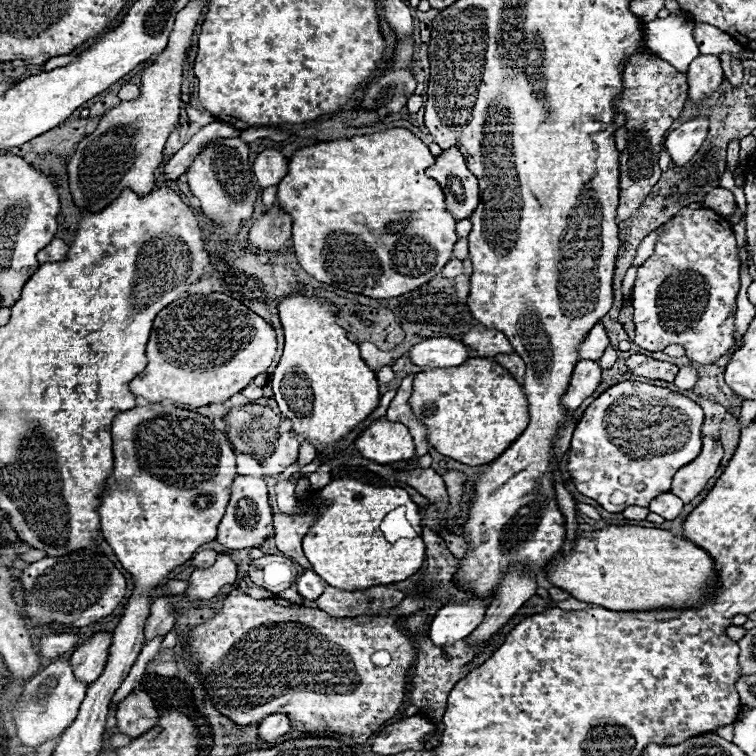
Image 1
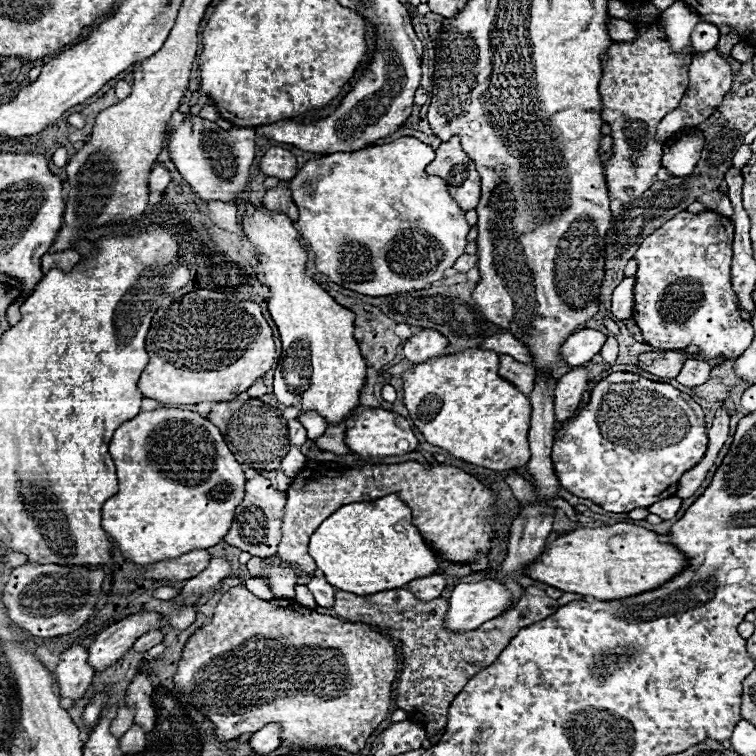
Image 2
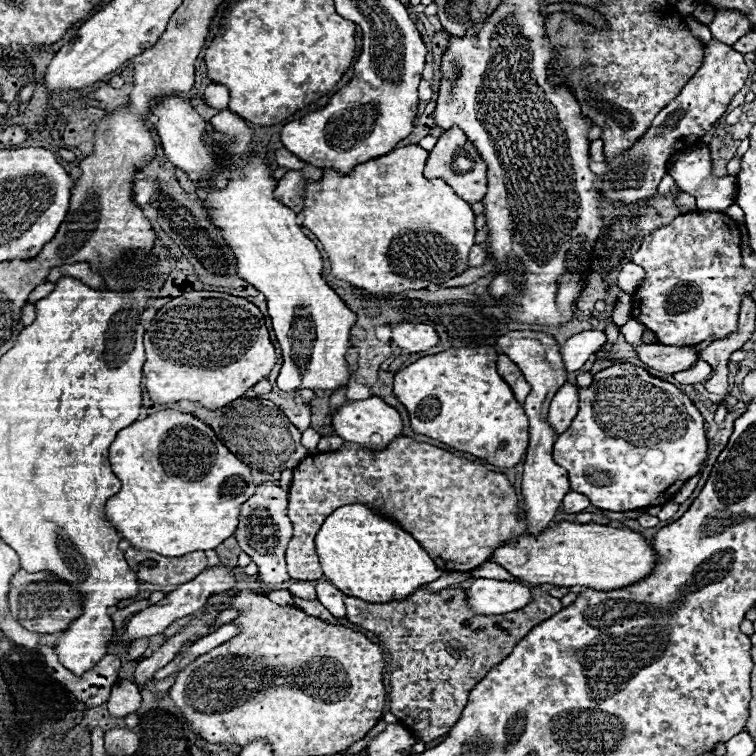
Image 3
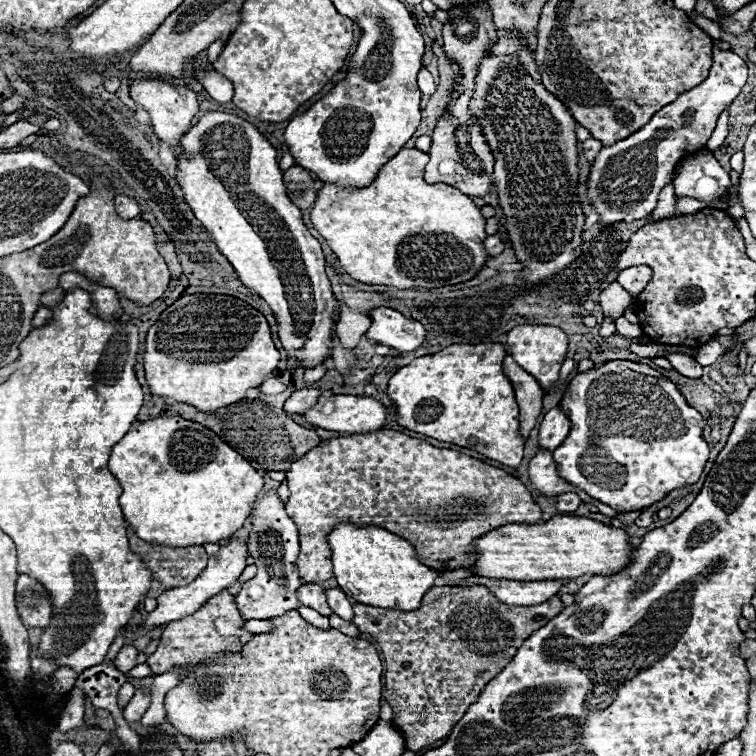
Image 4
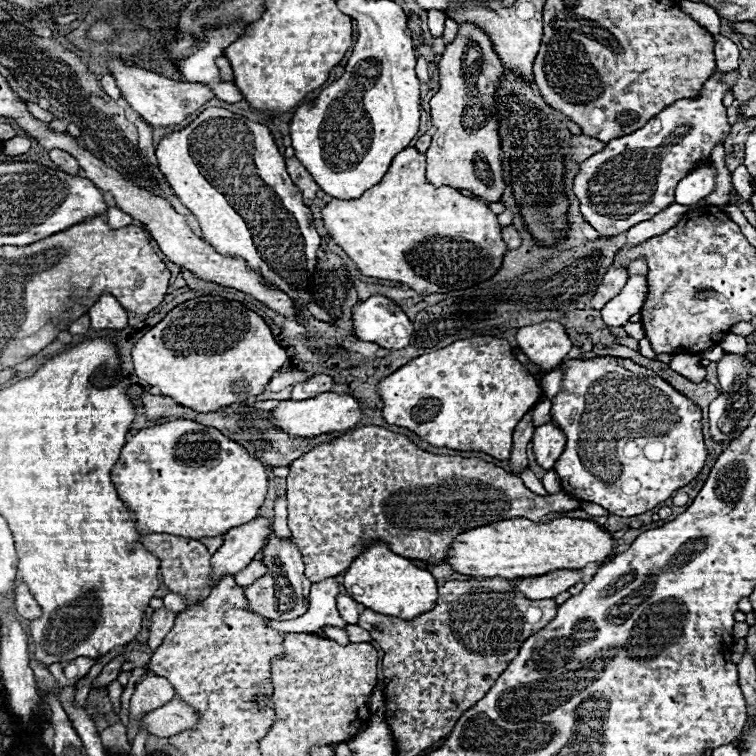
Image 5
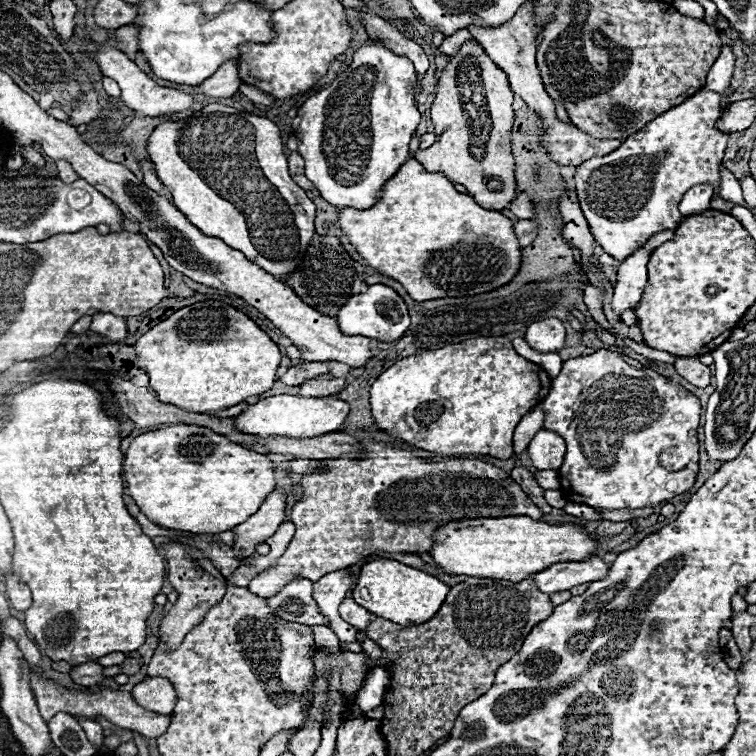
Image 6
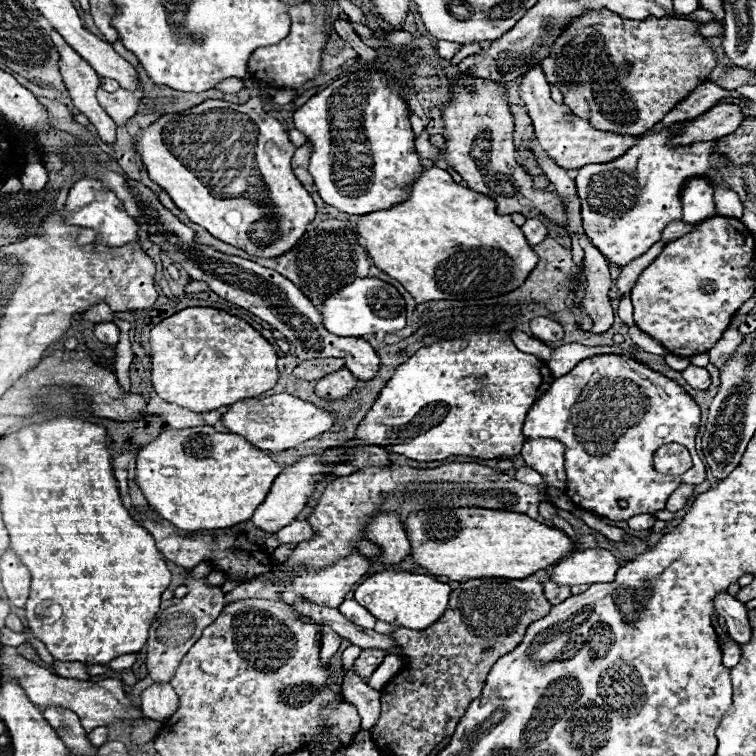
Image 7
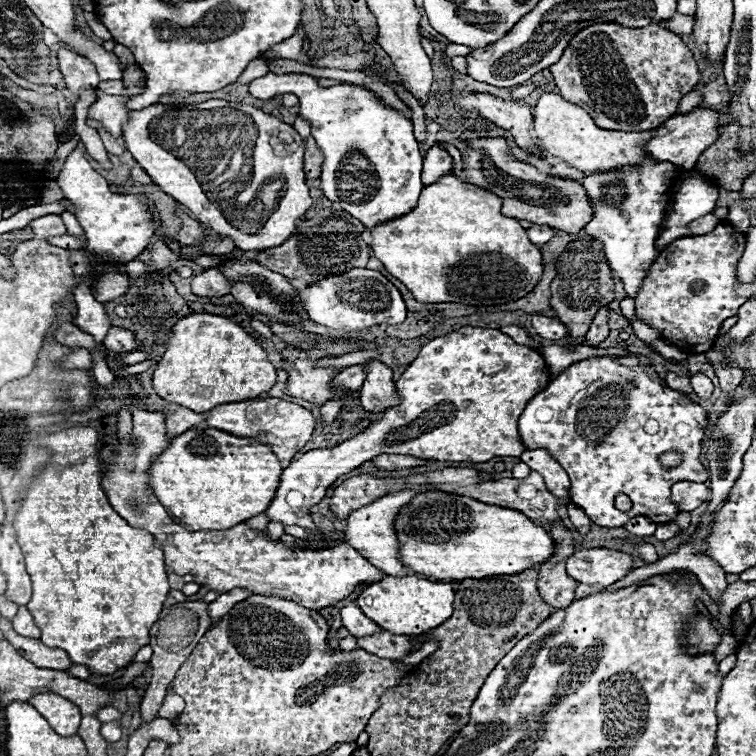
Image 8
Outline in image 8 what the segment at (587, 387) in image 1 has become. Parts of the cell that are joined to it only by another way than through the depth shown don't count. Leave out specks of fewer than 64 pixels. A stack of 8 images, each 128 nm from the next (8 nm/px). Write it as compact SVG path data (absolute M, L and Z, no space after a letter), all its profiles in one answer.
M536 448L536 450L524 450L524 454L520 456L520 460L524 464L528 464L534 472L538 472L546 486L550 488L550 492L556 498L570 498L568 490L570 490L570 480L566 476L566 472L562 470L562 466L552 458L552 454L546 448Z

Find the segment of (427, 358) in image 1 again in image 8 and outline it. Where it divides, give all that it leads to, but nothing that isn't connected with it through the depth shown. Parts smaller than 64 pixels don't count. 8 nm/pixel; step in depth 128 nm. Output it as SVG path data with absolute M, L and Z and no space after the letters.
M356 268L354 272L346 272L346 276L328 276L326 280L300 290L300 300L310 316L316 314L316 318L310 320L340 332L360 332L378 324L396 326L406 318L404 298L396 286L380 272L368 268Z

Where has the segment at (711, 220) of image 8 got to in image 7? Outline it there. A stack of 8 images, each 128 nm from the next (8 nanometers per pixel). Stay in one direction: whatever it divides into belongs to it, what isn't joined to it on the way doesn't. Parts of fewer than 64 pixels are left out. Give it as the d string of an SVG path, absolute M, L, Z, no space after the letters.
M678 222L678 224L668 224L664 230L662 230L662 236L660 240L662 242L672 242L684 234L688 234L692 230L692 226L686 222Z

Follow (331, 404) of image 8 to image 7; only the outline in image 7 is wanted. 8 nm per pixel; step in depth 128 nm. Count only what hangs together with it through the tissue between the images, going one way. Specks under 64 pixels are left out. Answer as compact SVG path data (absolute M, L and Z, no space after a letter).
M342 368L331 374L326 374L324 378L320 378L314 386L314 392L318 396L322 396L324 400L336 400L342 398L346 394L350 394L356 386L356 378L352 376L350 370Z

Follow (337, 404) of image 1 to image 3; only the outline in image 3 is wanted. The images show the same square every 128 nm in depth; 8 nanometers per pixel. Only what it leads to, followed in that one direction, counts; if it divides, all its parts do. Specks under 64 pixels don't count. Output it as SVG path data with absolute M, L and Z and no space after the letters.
M222 110L210 118L210 124L216 132L234 136L238 168L230 174L230 184L222 190L200 186L208 192L204 204L212 208L212 222L224 232L224 240L236 254L238 276L266 296L272 328L284 358L276 384L288 394L304 388L336 392L350 382L346 354L350 350L350 328L356 322L356 314L322 280L320 252L302 232L296 214L272 196L276 180L272 178L268 162L254 158L250 152L252 132L246 122L230 110Z

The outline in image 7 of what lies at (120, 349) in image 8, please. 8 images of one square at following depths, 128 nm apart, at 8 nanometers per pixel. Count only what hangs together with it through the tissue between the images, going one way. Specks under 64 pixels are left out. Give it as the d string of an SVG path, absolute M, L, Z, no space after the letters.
M100 322L100 324L96 324L94 326L94 334L104 344L118 344L118 336L120 336L118 326L112 324L112 322Z

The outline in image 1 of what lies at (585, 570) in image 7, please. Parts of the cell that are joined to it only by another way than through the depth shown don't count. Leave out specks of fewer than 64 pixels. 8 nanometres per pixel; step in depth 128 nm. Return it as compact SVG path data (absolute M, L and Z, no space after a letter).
M470 598L466 604L450 604L440 608L430 624L432 644L446 646L466 638L482 622L486 608L486 602L474 598Z

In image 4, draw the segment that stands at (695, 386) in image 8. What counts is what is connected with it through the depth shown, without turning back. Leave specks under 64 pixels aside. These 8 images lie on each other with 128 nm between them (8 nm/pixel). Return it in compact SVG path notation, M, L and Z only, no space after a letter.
M666 352L664 358L672 364L674 370L678 370L682 376L686 378L700 378L702 376L702 366L694 360L694 356L690 354L682 354L682 352Z

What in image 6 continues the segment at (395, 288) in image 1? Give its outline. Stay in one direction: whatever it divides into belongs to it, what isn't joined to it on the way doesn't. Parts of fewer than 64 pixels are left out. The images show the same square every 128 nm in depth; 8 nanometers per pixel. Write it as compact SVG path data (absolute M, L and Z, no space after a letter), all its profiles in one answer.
M414 136L408 146L408 158L402 168L380 188L378 204L356 210L342 208L338 212L336 228L340 228L354 250L380 274L386 274L400 282L406 292L418 300L434 300L434 298L456 298L456 296L474 296L482 292L490 292L506 284L506 280L514 278L520 264L520 244L512 232L512 220L506 218L498 210L486 210L474 202L472 196L460 194L454 190L454 184L446 180L442 174L430 174L424 166L414 158L418 150L418 138Z

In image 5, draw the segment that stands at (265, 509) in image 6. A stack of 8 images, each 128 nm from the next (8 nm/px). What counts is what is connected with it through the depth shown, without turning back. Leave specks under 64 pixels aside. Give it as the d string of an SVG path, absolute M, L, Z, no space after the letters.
M254 518L252 522L226 532L222 546L212 554L210 578L218 582L226 574L234 576L240 570L244 570L262 550L262 544L266 544L268 532L270 532L268 518Z

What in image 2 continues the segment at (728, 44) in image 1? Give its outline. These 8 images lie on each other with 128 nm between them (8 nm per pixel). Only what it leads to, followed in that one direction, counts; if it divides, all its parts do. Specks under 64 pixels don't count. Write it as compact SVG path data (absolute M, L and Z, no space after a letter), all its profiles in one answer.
M700 22L696 24L694 32L692 32L692 48L696 52L708 52L712 48L716 48L720 40L720 30L718 26L714 24L708 24L708 22Z

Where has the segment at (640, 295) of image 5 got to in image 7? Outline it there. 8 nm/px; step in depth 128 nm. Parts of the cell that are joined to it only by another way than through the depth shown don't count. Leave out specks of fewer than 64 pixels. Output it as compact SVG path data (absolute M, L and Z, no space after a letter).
M656 242L646 254L642 254L642 256L636 258L634 262L626 264L624 268L620 268L620 276L618 276L618 280L616 280L616 288L618 288L620 296L626 296L626 294L632 292L632 288L636 286L638 276L640 276L640 274L646 270L646 266L662 252L662 248L664 248L664 242Z

